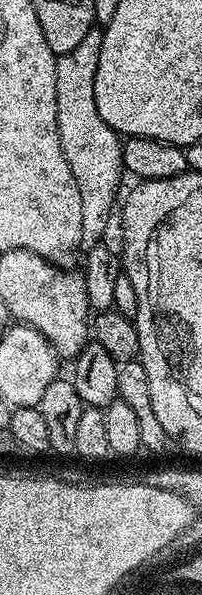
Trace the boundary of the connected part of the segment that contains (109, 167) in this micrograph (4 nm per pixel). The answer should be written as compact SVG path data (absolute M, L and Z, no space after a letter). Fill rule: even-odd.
M95 27L75 51L67 51L57 58L55 71L55 103L57 104L57 126L59 143L75 175L75 187L79 187L79 200L83 202L82 246L102 244L103 236L109 229L109 220L114 220L117 201L117 188L123 178L122 138L99 115L95 107L95 67L99 67L99 47L102 30Z

